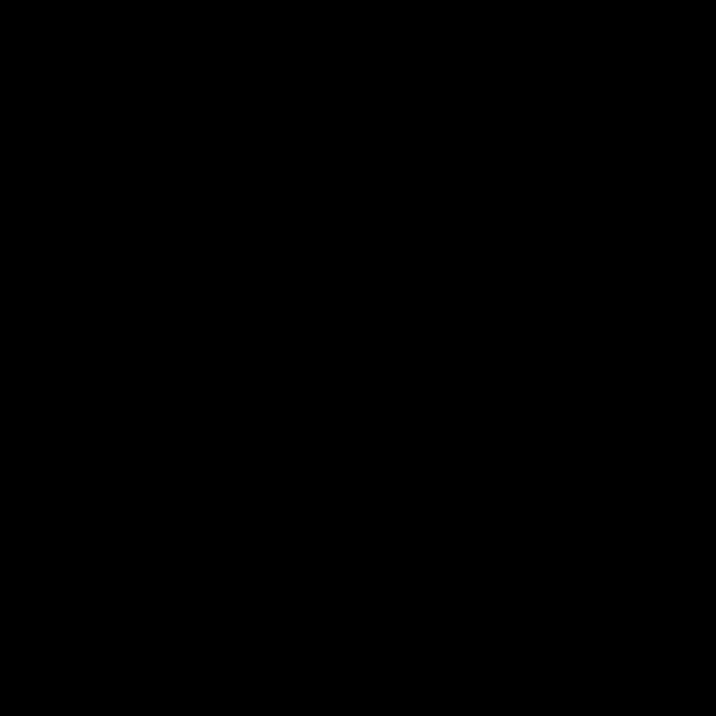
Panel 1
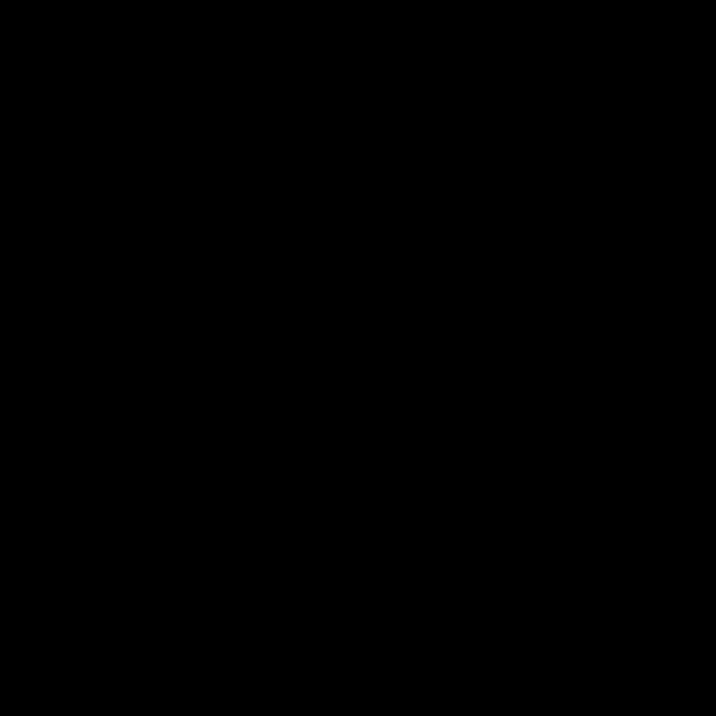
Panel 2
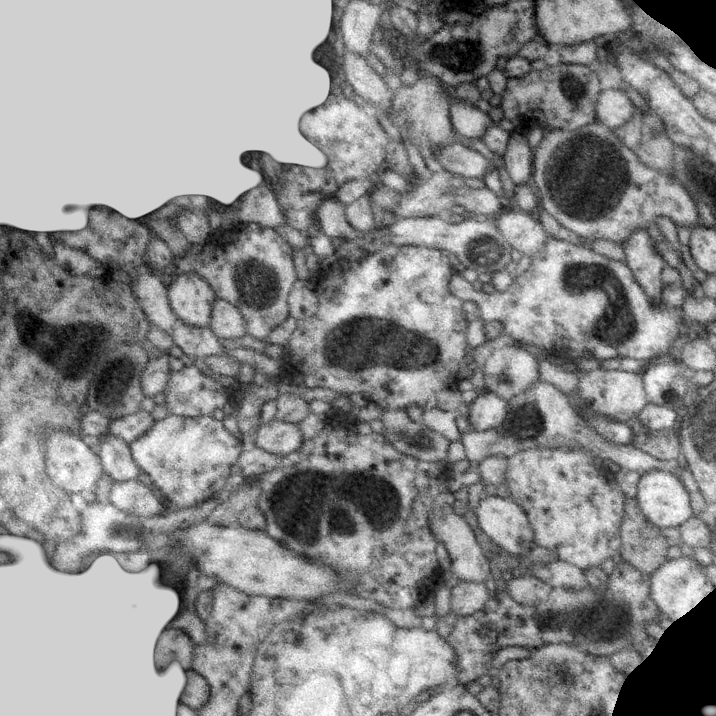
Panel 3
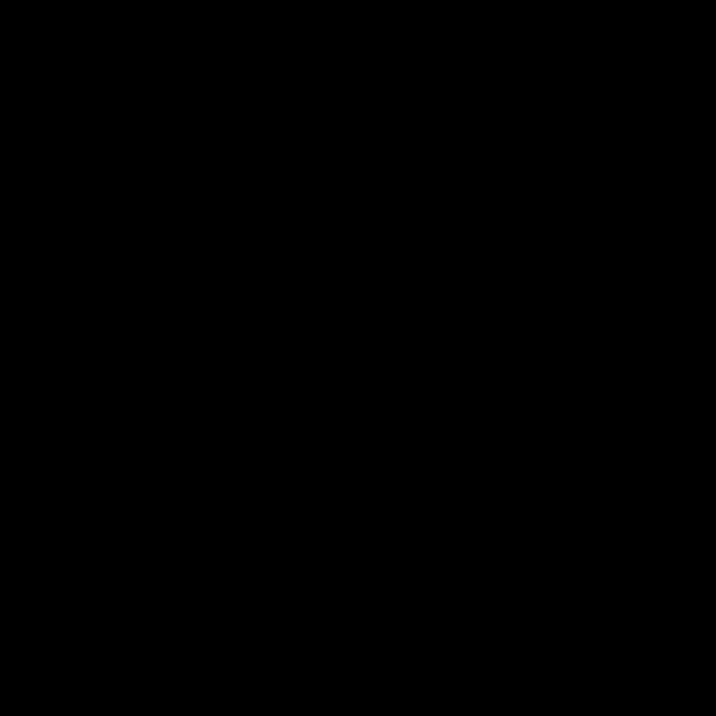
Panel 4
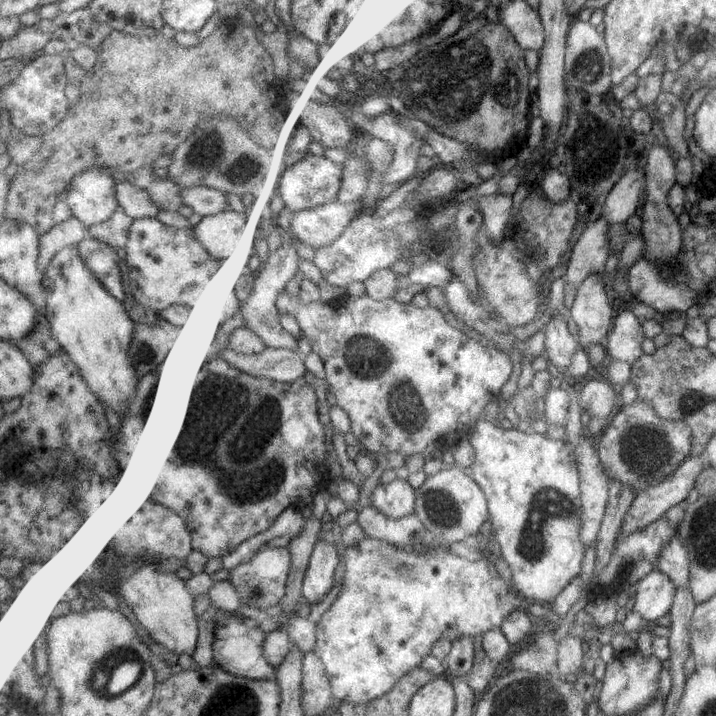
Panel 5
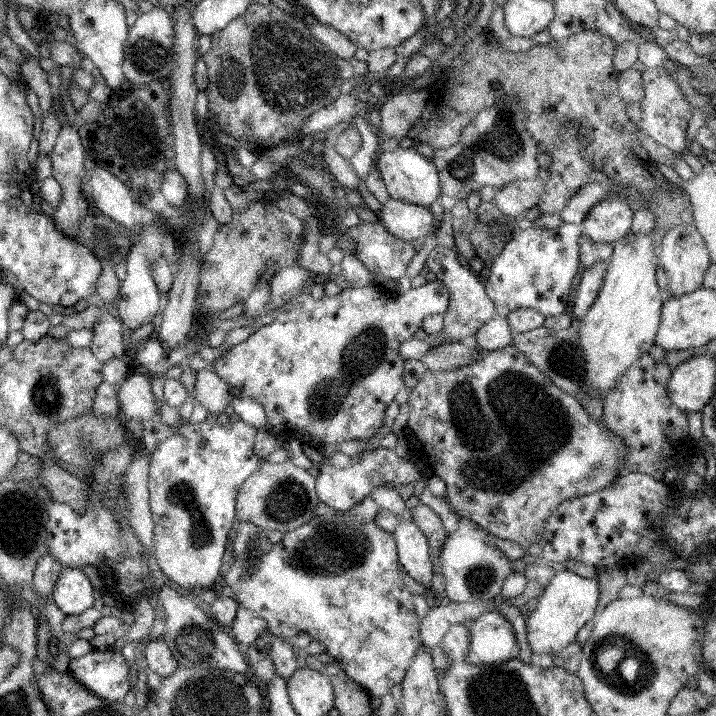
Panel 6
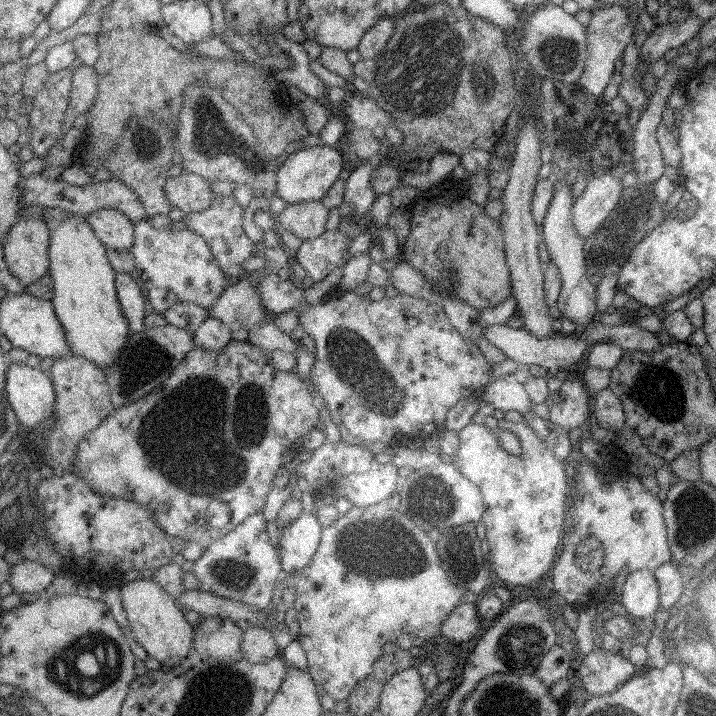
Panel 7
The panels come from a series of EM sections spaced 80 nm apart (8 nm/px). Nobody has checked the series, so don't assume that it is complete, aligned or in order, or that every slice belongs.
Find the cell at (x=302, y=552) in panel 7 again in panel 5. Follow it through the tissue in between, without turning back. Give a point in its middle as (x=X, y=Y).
(x=320, y=578)

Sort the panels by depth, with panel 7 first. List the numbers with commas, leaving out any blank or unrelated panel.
7, 6, 5, 3

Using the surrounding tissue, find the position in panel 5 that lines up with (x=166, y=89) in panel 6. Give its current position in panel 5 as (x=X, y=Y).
(x=566, y=99)

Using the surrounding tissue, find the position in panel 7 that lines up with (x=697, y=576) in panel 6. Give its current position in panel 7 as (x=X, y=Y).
(x=18, y=576)

